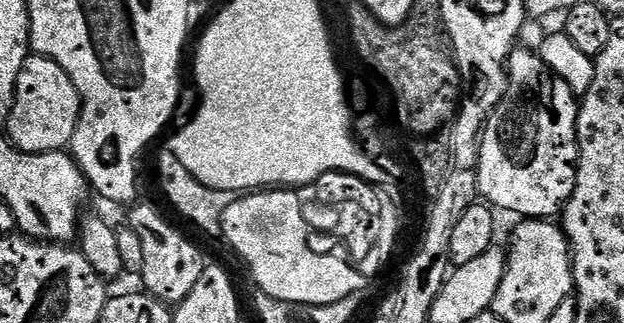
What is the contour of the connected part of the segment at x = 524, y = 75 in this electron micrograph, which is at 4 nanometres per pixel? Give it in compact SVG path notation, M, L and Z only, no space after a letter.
M515 48L510 51L510 60L508 63L508 77L510 79L510 86L506 89L506 95L504 100L494 109L494 114L486 121L486 126L482 130L482 147L480 148L480 164L478 165L478 193L491 207L510 212L512 214L518 214L517 217L525 218L528 220L548 220L557 217L565 207L566 202L572 196L572 192L576 188L576 172L578 171L578 107L580 105L579 95L572 92L572 88L568 88L568 84L564 84L564 80L560 80L560 76L553 74L551 70L544 64L542 57L532 51L524 50L521 48Z

